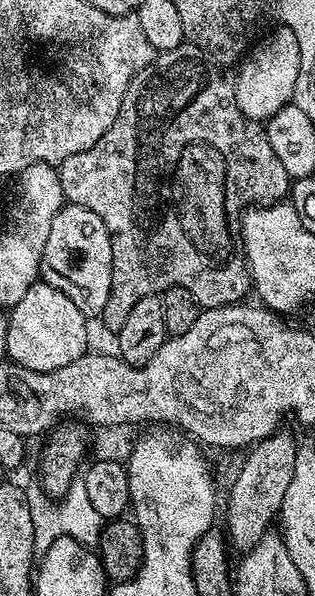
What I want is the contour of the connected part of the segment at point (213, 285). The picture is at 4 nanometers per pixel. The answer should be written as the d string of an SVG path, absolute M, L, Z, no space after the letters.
M183 43L182 46L155 54L154 60L144 69L140 69L132 77L132 81L126 86L126 92L120 105L120 113L116 121L112 121L112 129L92 145L92 149L84 149L84 153L76 153L68 157L63 163L57 164L60 185L62 186L62 198L66 203L75 203L82 209L92 209L100 221L104 221L104 232L108 239L108 246L112 249L112 289L108 293L108 301L104 305L100 322L110 330L110 333L116 333L120 325L128 318L128 312L140 297L149 295L161 296L163 291L169 287L183 287L188 289L198 301L199 308L207 307L227 307L230 303L241 303L247 298L252 284L250 276L246 270L246 264L241 258L230 259L230 254L236 251L236 243L230 240L230 227L226 224L226 171L238 171L238 183L242 186L242 195L254 205L269 205L285 200L292 191L292 180L290 175L280 165L280 157L272 150L272 145L268 145L263 124L250 119L236 105L236 89L234 80L228 74L225 75L221 66L215 65L208 56L199 49L193 47L190 43Z

